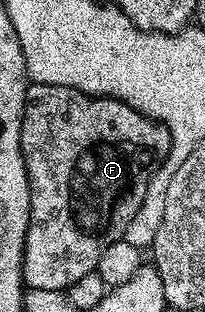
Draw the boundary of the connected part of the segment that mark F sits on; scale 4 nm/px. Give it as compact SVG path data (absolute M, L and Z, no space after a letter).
M31 82L28 87L26 112L22 115L22 156L30 182L30 224L24 241L22 262L22 279L25 286L29 289L65 292L85 274L97 271L104 249L108 249L108 245L112 245L117 239L123 238L136 209L140 209L140 201L144 201L144 193L150 183L150 167L154 167L154 163L162 159L162 151L166 151L166 131L158 131L158 127L154 127L154 123L146 123L146 119L138 119L132 106L118 107L118 102L114 103L110 98L85 95L82 91L64 85Z

